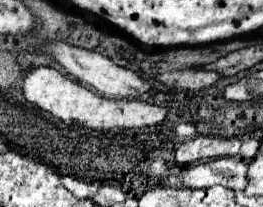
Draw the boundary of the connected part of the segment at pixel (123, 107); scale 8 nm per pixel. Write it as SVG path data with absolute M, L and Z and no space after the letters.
M37 67L37 69L29 71L21 89L23 89L23 97L29 103L33 103L35 107L39 107L41 111L51 113L53 117L61 119L67 125L75 123L75 125L83 125L83 127L89 127L89 129L107 131L107 129L113 129L113 127L131 129L131 127L157 125L167 115L167 111L163 107L157 107L157 105L151 105L151 103L129 101L129 99L105 99L105 97L85 89L83 85L75 83L67 75L59 73L57 69L51 69L51 67Z

